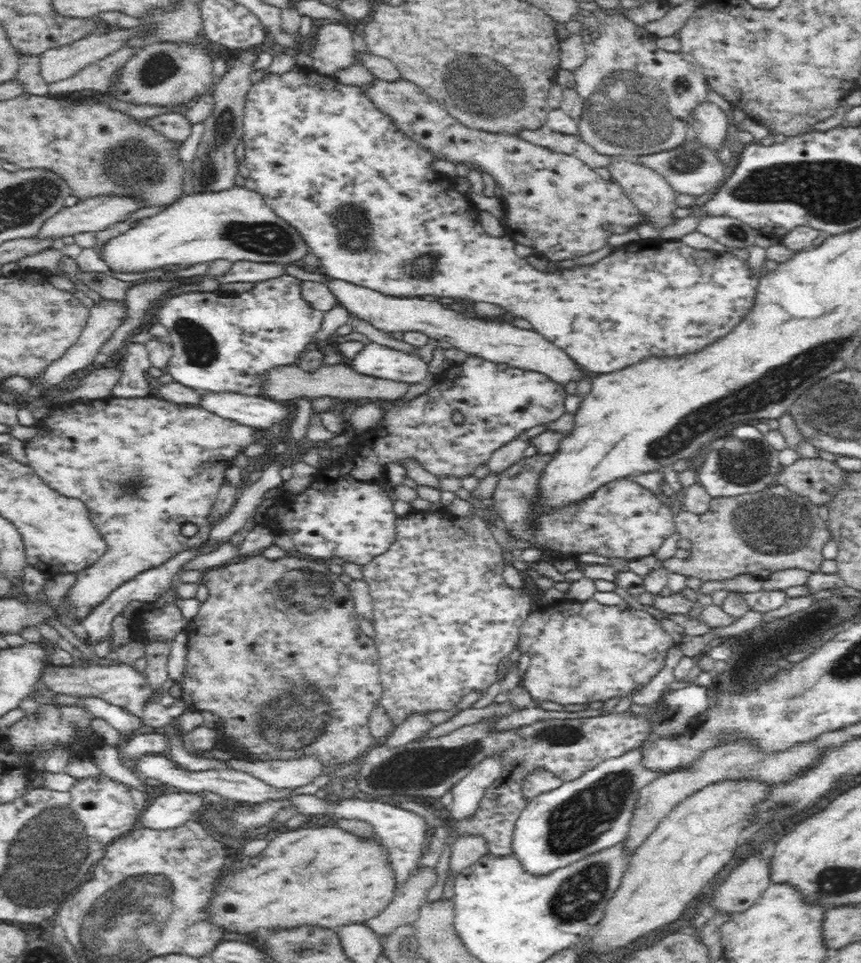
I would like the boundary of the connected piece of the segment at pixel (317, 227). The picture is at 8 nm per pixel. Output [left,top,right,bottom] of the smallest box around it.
[243,68,758,373]

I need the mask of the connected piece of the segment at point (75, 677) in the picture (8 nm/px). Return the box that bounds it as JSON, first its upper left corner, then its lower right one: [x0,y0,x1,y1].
[40,665,154,719]

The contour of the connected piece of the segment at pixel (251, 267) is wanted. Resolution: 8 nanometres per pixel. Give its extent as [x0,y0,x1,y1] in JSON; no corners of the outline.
[214,261,287,284]

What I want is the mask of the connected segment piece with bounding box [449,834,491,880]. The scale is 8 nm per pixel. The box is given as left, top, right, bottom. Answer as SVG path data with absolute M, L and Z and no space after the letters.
M483 834L458 835L451 849L449 868L452 870L454 880L459 872L472 867L479 858L491 854Z

